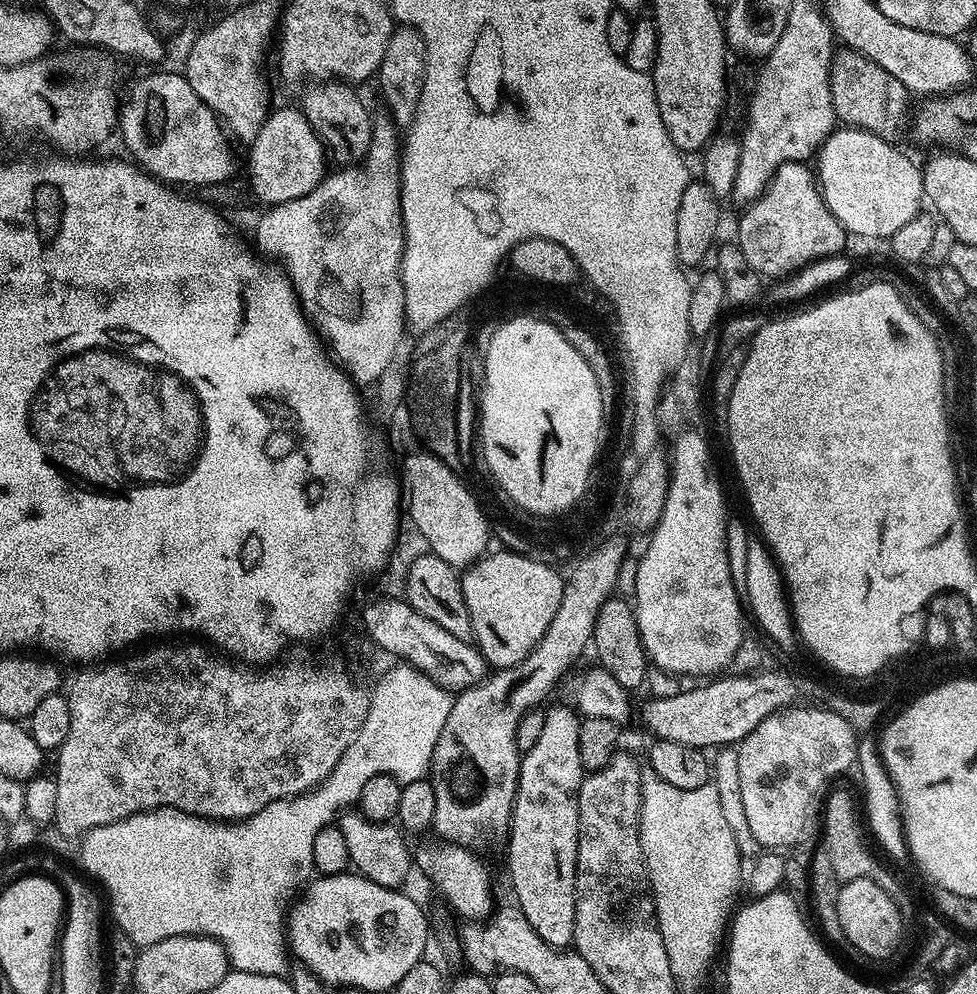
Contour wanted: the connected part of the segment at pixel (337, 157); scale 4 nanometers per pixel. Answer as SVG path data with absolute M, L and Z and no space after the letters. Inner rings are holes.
M316 82L304 96L302 111L310 126L324 143L331 163L336 166L352 166L363 160L372 141L373 117L368 117L368 108L360 101L355 87L347 82Z

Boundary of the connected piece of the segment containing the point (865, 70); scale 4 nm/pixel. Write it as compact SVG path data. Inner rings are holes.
M843 49L832 57L829 78L833 110L841 125L873 132L883 140L899 141L904 127L910 124L910 93L898 78L894 78L894 74L886 74L878 62L870 62L870 58L858 55L852 49Z

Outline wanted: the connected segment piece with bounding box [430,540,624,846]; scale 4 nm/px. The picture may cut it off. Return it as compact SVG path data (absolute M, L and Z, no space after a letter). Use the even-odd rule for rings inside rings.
M608 540L605 544L598 545L589 556L582 557L577 562L576 569L570 574L567 573L562 590L562 602L550 626L546 626L546 634L538 642L538 646L534 646L534 650L530 650L530 654L526 654L522 662L493 671L476 687L464 689L453 699L450 714L446 717L446 726L442 726L442 734L438 734L438 746L434 746L430 773L436 798L431 831L441 841L476 846L474 844L482 843L491 832L500 832L503 828L505 831L509 827L512 808L516 804L522 755L516 741L518 726L527 712L541 707L540 703L555 690L560 679L567 674L576 659L587 648L589 651L594 634L594 622L598 622L598 610L602 610L607 600L613 599L615 592L612 591L620 580L620 567L623 564L624 544L620 540Z

